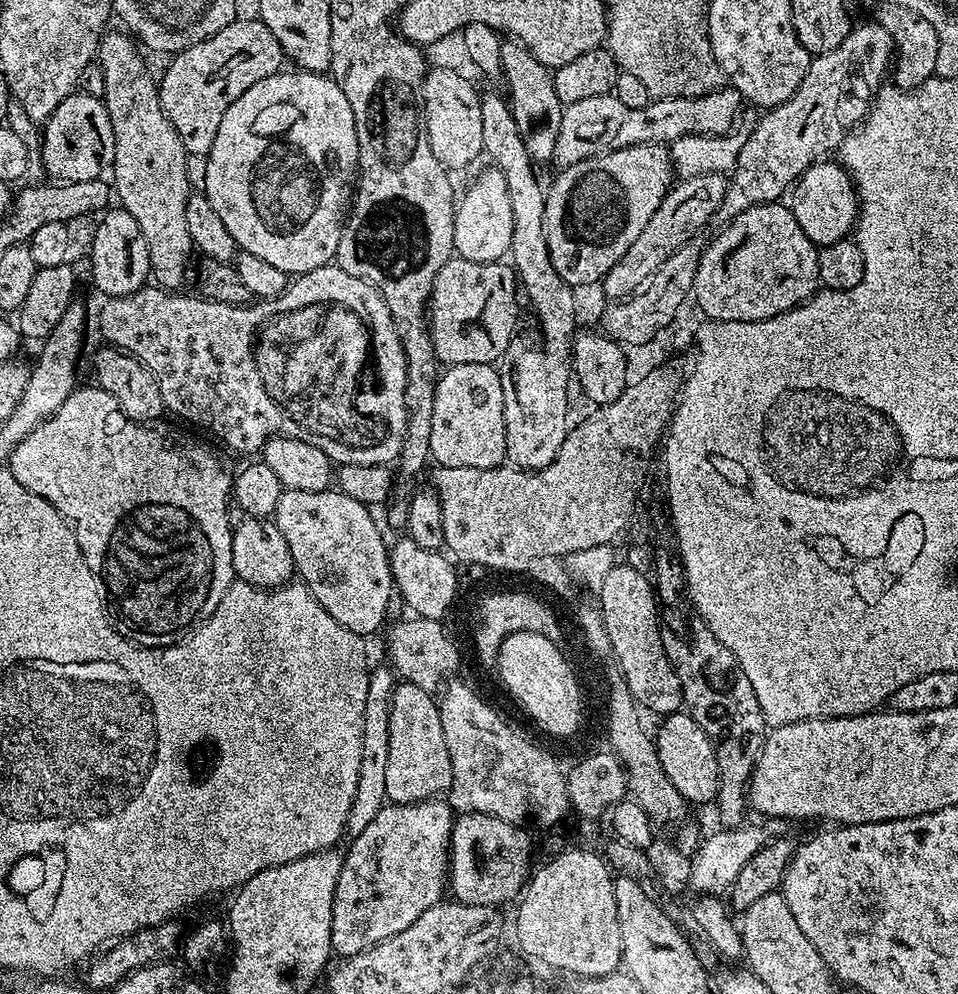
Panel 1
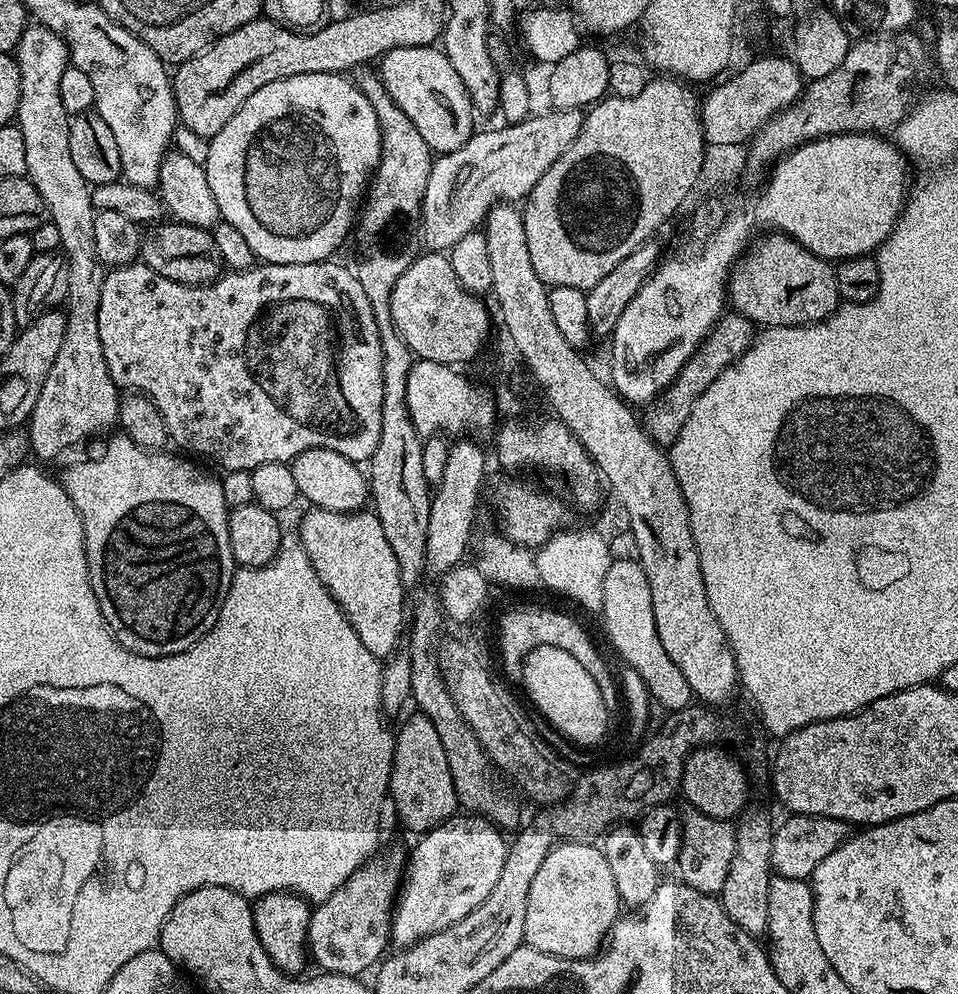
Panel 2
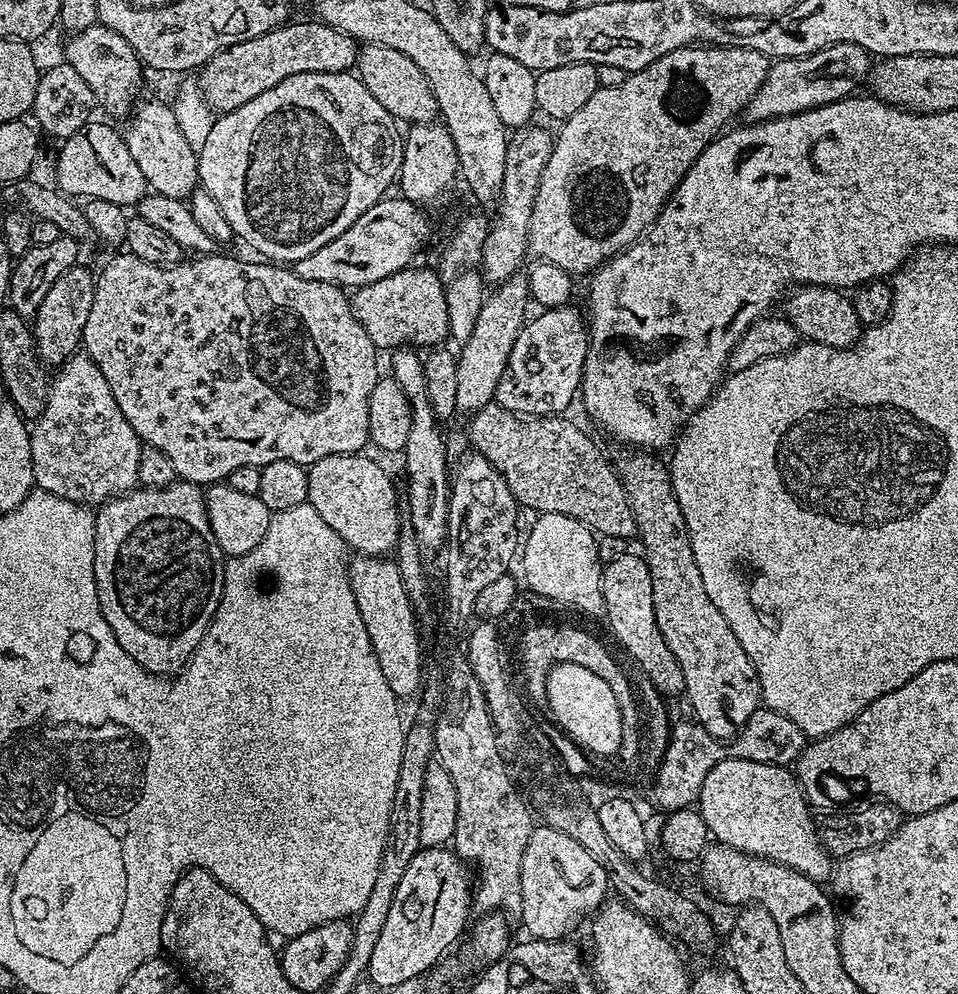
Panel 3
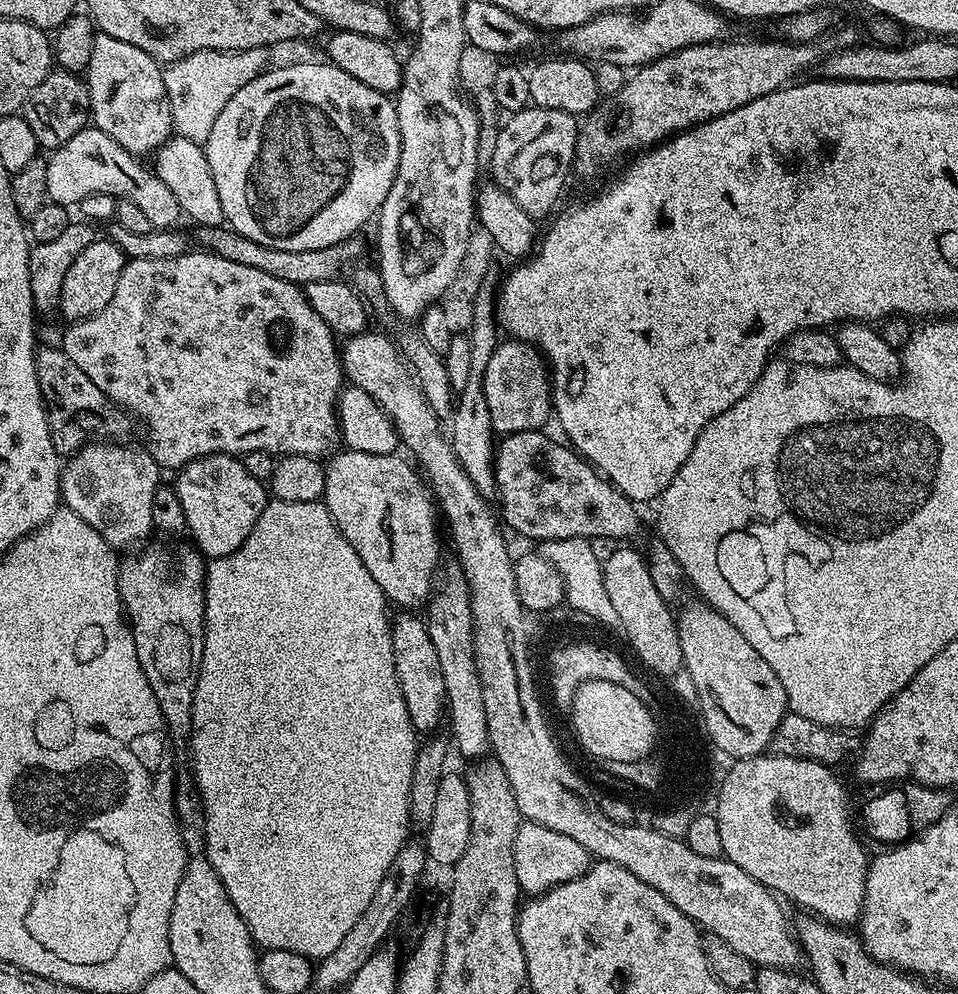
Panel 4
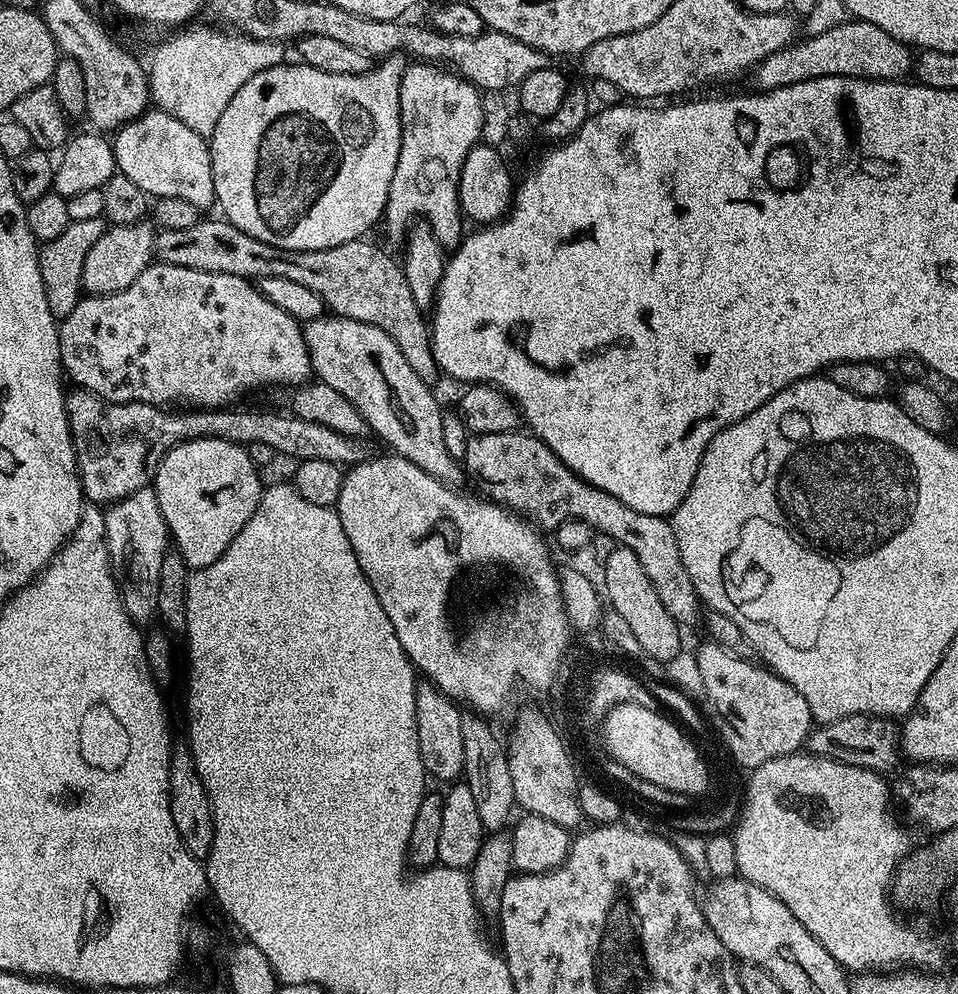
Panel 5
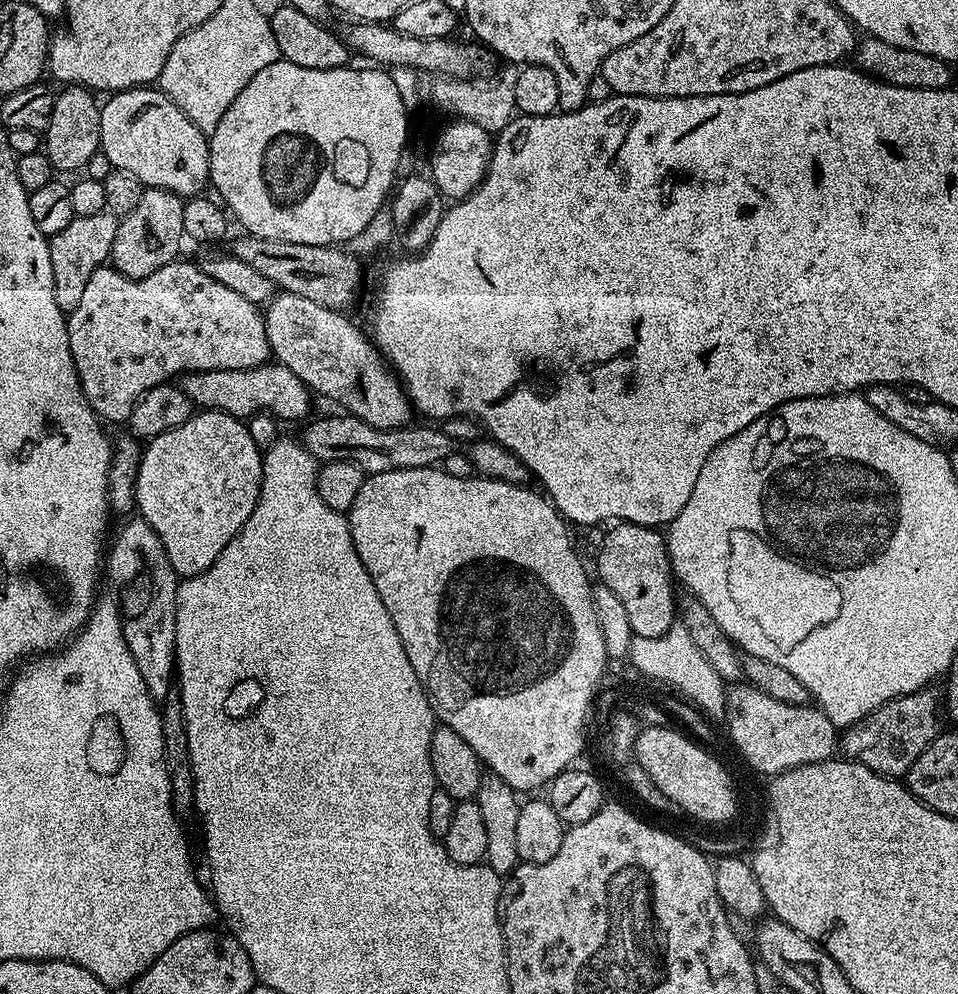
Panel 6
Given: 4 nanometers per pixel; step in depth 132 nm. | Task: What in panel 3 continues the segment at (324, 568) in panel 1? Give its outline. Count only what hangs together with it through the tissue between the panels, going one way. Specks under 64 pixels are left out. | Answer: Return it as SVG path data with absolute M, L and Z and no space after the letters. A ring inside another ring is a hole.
M357 555L355 559L348 566L348 581L354 590L362 622L366 625L366 634L370 634L382 673L390 690L398 698L415 697L422 688L420 679L424 676L424 648L416 633L418 616L406 594L400 568L392 558Z

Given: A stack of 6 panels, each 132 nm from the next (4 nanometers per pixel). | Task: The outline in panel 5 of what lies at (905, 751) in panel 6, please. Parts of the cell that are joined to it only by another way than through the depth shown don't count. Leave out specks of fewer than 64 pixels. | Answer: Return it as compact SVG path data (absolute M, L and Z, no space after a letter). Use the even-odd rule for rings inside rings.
M853 714L838 718L829 724L813 727L808 735L807 751L814 756L830 758L850 766L865 768L871 772L888 774L888 771L902 760L900 751L900 728L891 719L882 716L863 716Z

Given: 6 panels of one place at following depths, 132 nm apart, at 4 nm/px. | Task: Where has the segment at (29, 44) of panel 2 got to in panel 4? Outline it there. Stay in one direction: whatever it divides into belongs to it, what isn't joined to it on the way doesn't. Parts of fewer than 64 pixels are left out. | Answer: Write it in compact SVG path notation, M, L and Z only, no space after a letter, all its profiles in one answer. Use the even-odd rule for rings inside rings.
M89 442L61 467L60 498L67 511L78 514L82 522L90 522L102 534L109 548L128 548L153 535L154 494L162 486L160 475L160 463L143 447L127 448L124 442Z

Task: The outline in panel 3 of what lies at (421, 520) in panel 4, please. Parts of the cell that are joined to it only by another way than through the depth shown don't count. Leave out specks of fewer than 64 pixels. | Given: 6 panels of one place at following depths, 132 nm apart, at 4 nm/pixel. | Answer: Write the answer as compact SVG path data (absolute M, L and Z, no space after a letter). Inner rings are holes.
M335 452L307 465L307 503L318 510L326 526L330 526L351 551L353 548L353 553L384 558L395 549L396 541L400 539L402 504L396 501L396 488L387 470L364 455L368 454Z

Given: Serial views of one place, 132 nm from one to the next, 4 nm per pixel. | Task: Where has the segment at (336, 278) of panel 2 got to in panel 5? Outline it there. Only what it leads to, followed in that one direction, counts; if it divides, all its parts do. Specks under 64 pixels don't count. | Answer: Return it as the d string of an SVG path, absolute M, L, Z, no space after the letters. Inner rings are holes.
M153 262L146 270L142 270L142 274L138 274L138 278L134 278L134 282L130 286L126 286L126 290L115 292L109 296L85 295L78 302L78 306L74 306L74 310L70 310L68 317L59 321L58 327L60 330L60 362L64 365L67 379L73 385L85 388L87 392L93 392L103 400L139 402L157 406L172 406L172 403L177 400L178 403L184 404L180 406L215 410L239 401L236 399L246 395L250 388L268 388L271 384L299 386L313 375L301 321L286 314L286 310L282 310L281 307L274 306L274 302L270 302L270 298L262 295L259 287L253 281L234 274L214 274L206 270L190 270L186 266L170 266Z

